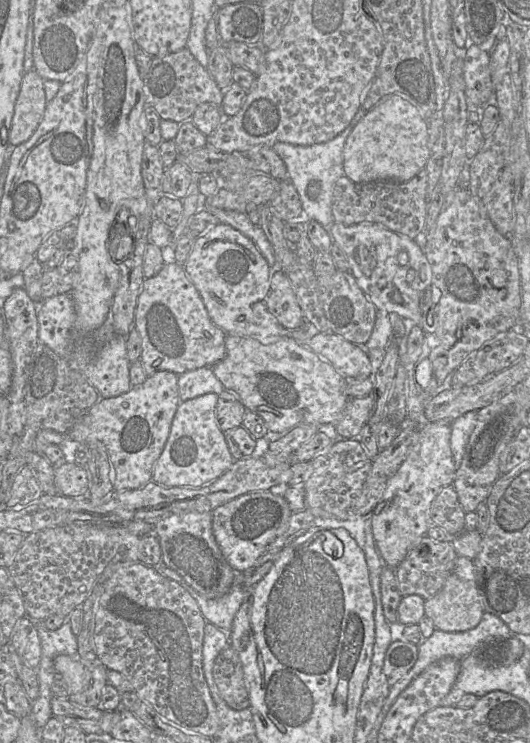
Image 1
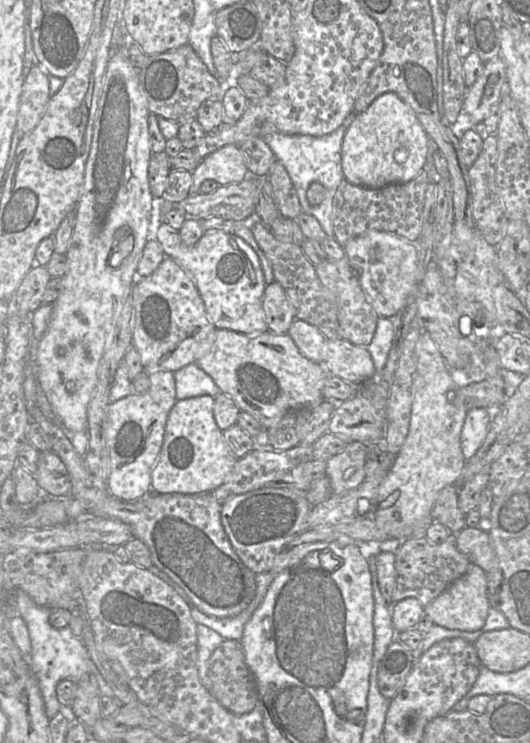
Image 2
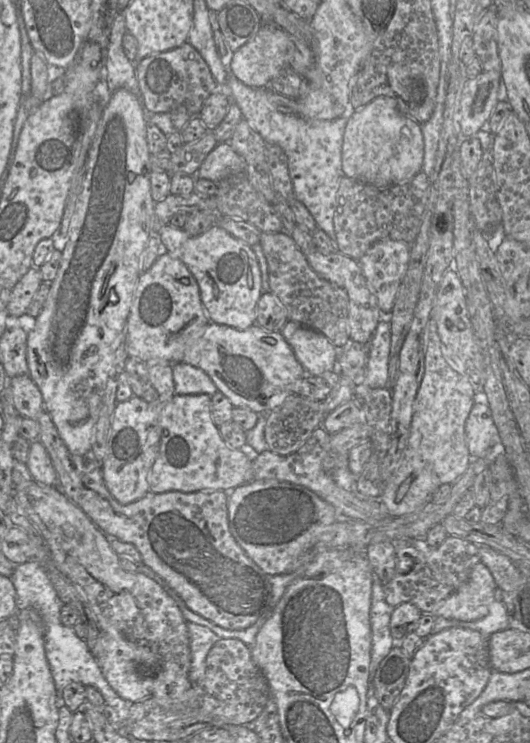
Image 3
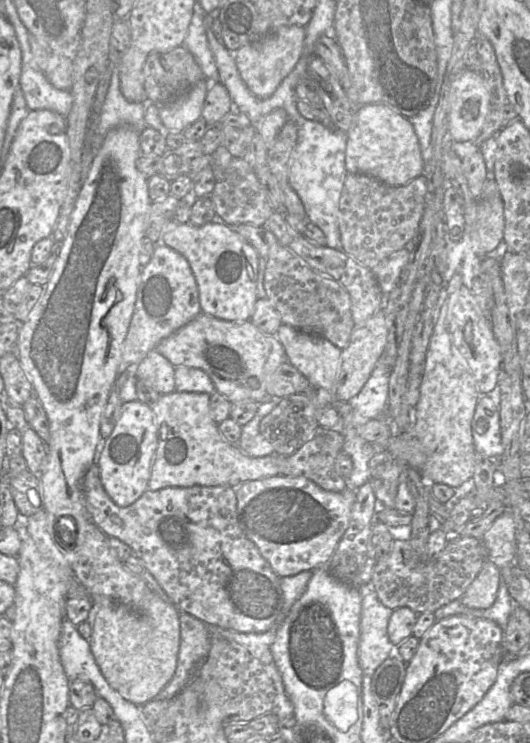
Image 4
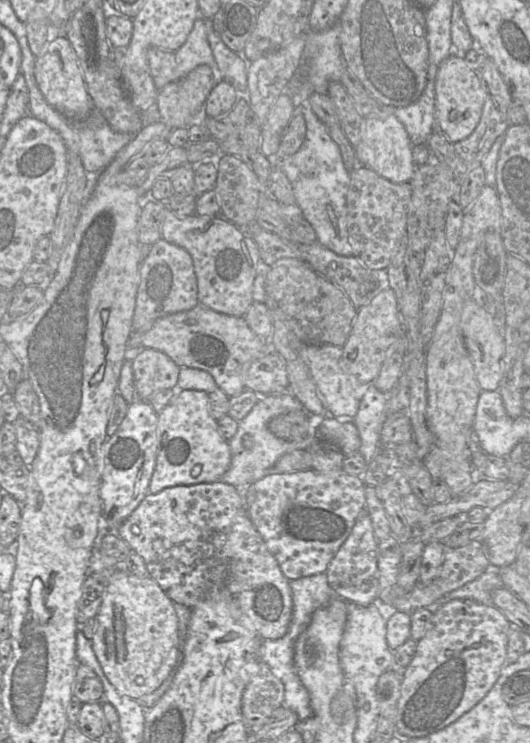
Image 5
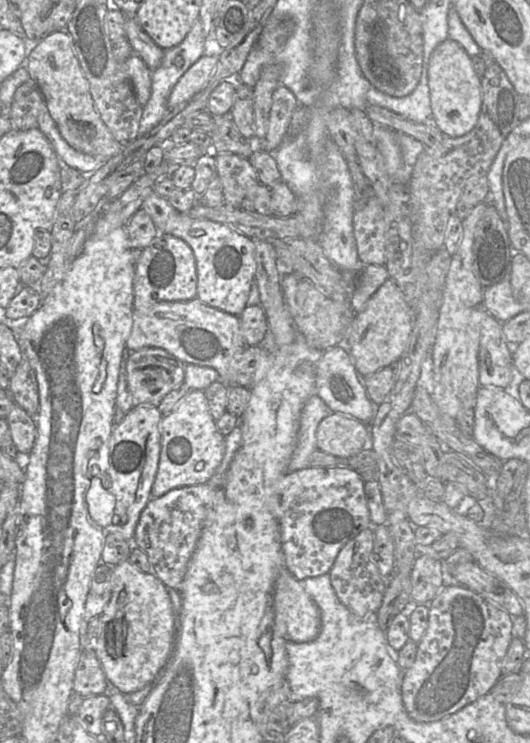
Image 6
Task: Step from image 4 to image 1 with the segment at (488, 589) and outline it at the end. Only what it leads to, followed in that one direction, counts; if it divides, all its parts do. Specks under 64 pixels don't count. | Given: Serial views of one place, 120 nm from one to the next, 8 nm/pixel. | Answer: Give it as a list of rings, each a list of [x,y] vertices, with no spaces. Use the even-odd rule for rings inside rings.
[[[458,556],[453,571],[446,579],[442,589],[424,602],[424,613],[434,627],[445,632],[463,632],[475,628],[484,613],[480,597],[473,561],[464,556]]]

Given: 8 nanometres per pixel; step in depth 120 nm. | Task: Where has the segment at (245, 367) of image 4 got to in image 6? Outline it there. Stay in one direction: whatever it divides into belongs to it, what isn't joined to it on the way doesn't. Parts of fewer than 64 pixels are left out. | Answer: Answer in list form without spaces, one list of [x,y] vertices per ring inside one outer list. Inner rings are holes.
[[[195,297],[187,301],[159,302],[150,307],[133,309],[133,323],[126,347],[130,351],[142,348],[164,349],[184,364],[215,369],[219,380],[231,387],[238,386],[229,379],[231,361],[247,346],[242,336],[239,316],[210,307]]]

